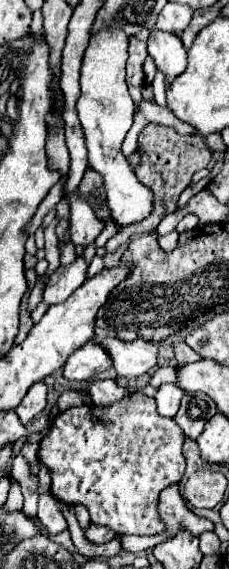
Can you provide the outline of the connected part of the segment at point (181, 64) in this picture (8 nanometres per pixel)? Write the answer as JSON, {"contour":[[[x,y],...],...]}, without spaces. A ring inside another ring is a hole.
{"contour":[[[151,29],[147,43],[149,43],[149,55],[155,59],[155,65],[165,73],[167,79],[173,79],[185,71],[187,51],[183,47],[181,37],[175,37],[175,33],[163,33],[159,29]]]}

